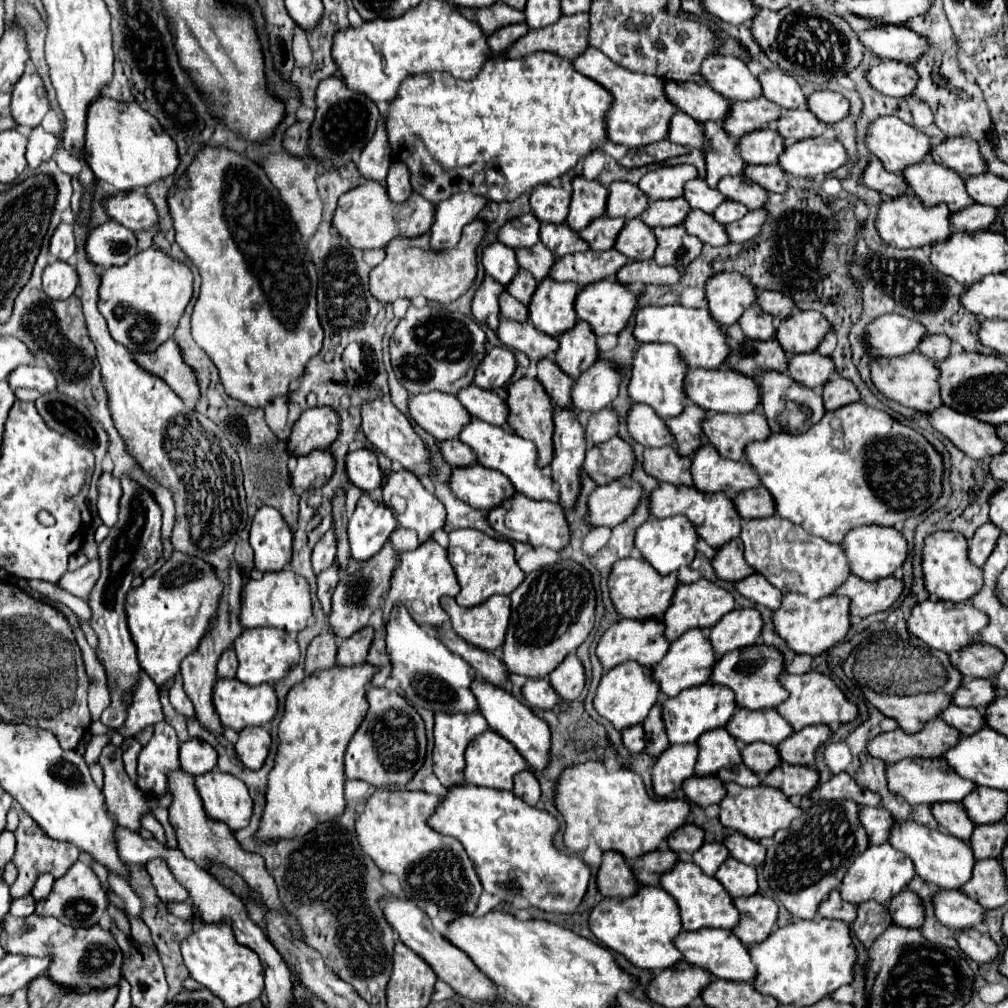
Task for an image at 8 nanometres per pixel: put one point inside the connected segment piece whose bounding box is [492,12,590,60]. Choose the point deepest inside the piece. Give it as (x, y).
(568, 37)

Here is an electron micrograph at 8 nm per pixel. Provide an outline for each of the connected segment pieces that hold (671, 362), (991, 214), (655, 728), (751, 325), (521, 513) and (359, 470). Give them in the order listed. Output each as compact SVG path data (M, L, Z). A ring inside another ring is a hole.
M640 344L632 356L632 376L628 384L628 396L632 402L646 404L660 414L662 420L680 414L684 408L684 374L686 366L680 366L680 358L676 358L676 350L672 346L660 344Z
M970 204L950 214L950 228L954 232L976 232L986 230L998 218L998 210L984 204Z
M660 700L654 704L650 714L644 720L644 732L646 732L646 748L644 752L652 758L658 758L668 746L668 738L664 738L664 722L660 718Z
M750 306L744 310L744 314L738 320L742 332L748 338L756 338L756 340L768 340L774 338L776 328L774 328L774 320L772 316L764 314L758 306Z
M514 494L512 498L506 498L500 506L494 506L486 512L486 522L504 538L516 540L516 542L526 542L530 546L546 546L552 550L562 550L568 540L568 522L564 518L564 510L560 504L552 504L548 500L530 500L524 498L524 494Z
M368 448L354 450L346 456L346 472L350 466L350 482L364 492L370 492L382 486L382 472L376 460L376 454Z

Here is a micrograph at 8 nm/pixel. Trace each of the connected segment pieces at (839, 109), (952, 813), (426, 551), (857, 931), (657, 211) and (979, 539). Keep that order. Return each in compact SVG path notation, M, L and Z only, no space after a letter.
M816 90L806 100L808 110L812 110L812 114L824 124L834 124L836 120L842 120L850 108L848 100L832 90Z
M936 802L932 804L932 814L936 818L936 822L940 824L942 830L946 830L948 834L968 842L968 838L972 836L974 824L970 822L964 806L960 802Z
M434 540L422 542L416 550L404 552L400 556L400 566L394 570L390 580L390 590L384 598L384 614L390 616L390 610L396 602L404 604L412 618L424 628L436 628L448 622L448 614L440 608L440 596L456 596L460 592L452 564L448 562L446 550Z
M868 900L858 906L858 918L852 924L852 932L864 946L870 946L888 926L888 908Z
M676 198L676 200L654 200L648 204L648 208L644 210L644 214L640 214L640 220L646 226L676 226L682 224L682 220L686 218L686 214L690 212L688 202L684 202L684 198Z
M986 522L974 532L968 542L968 558L974 566L982 566L986 562L988 554L992 552L992 546L996 546L996 534L1000 534L1000 530L992 526L992 522Z

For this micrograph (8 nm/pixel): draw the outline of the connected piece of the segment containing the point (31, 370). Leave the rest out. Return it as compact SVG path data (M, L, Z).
M18 366L8 374L10 388L34 388L40 394L56 388L56 378L46 366Z

